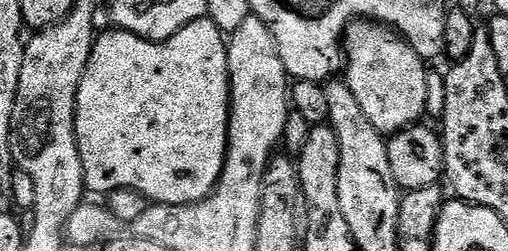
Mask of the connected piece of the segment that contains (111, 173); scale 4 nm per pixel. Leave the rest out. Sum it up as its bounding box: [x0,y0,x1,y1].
[76,18,232,204]

